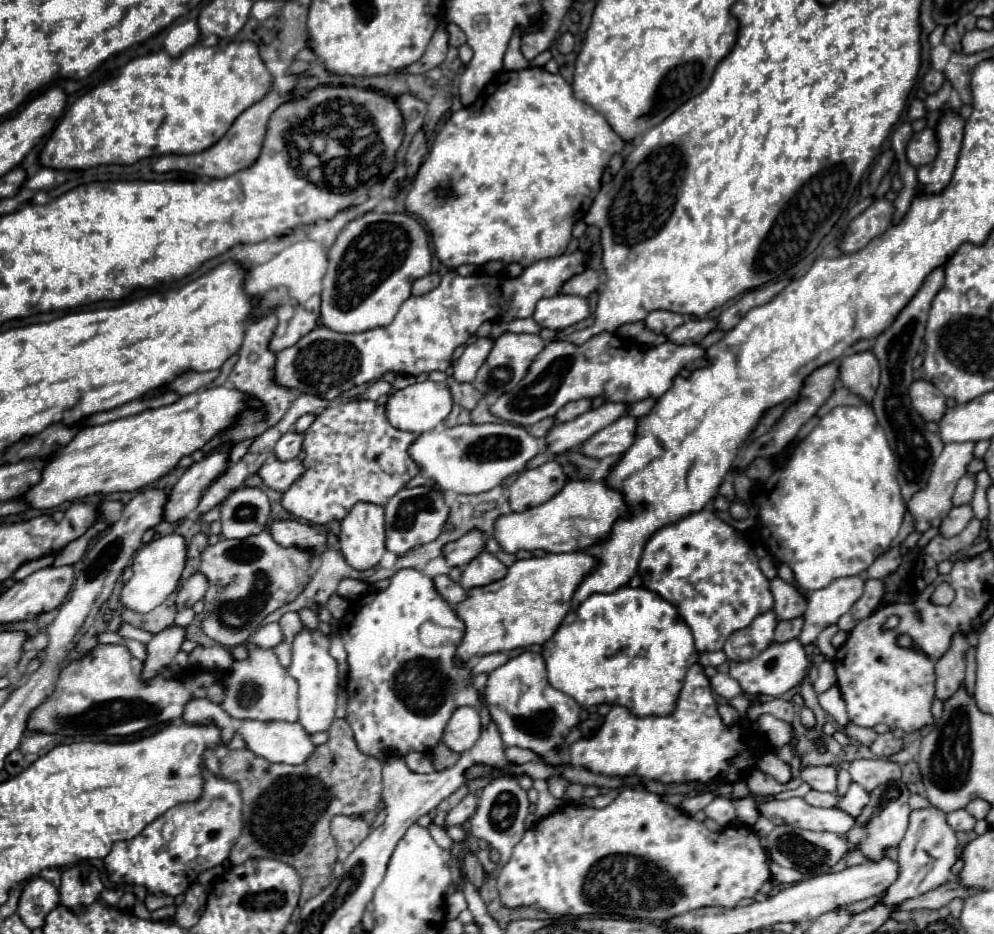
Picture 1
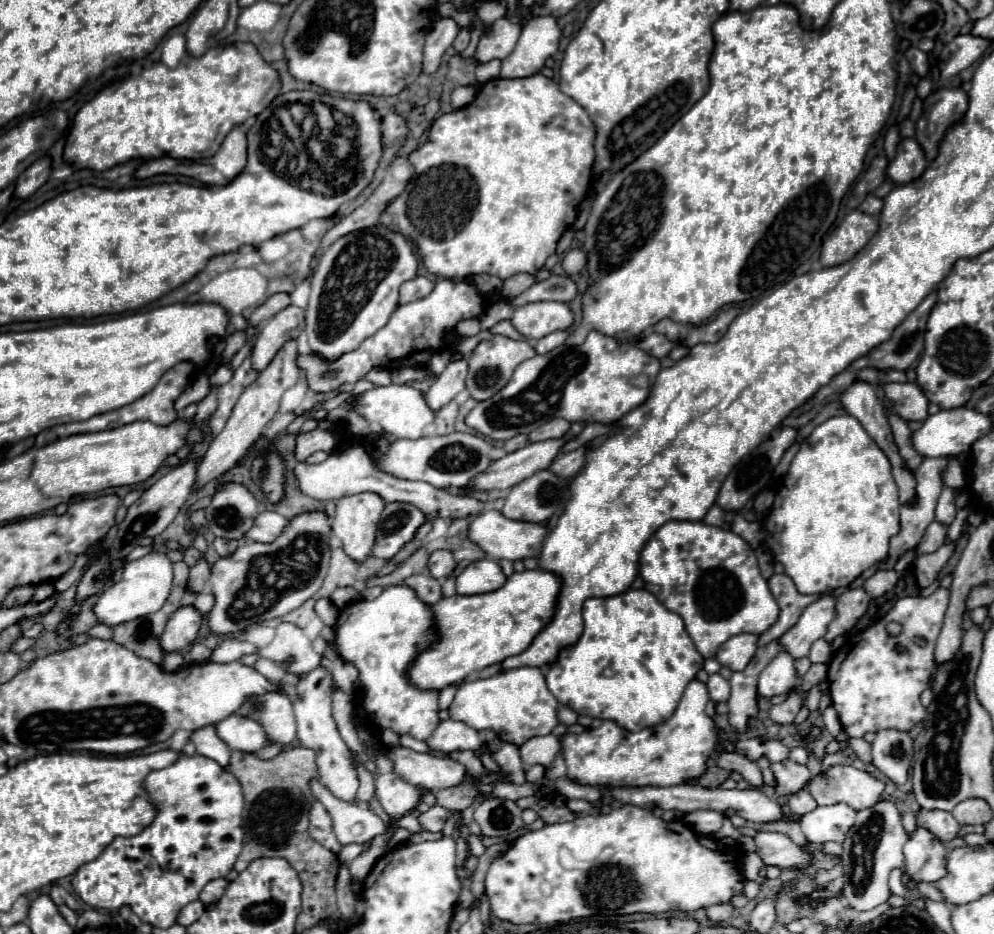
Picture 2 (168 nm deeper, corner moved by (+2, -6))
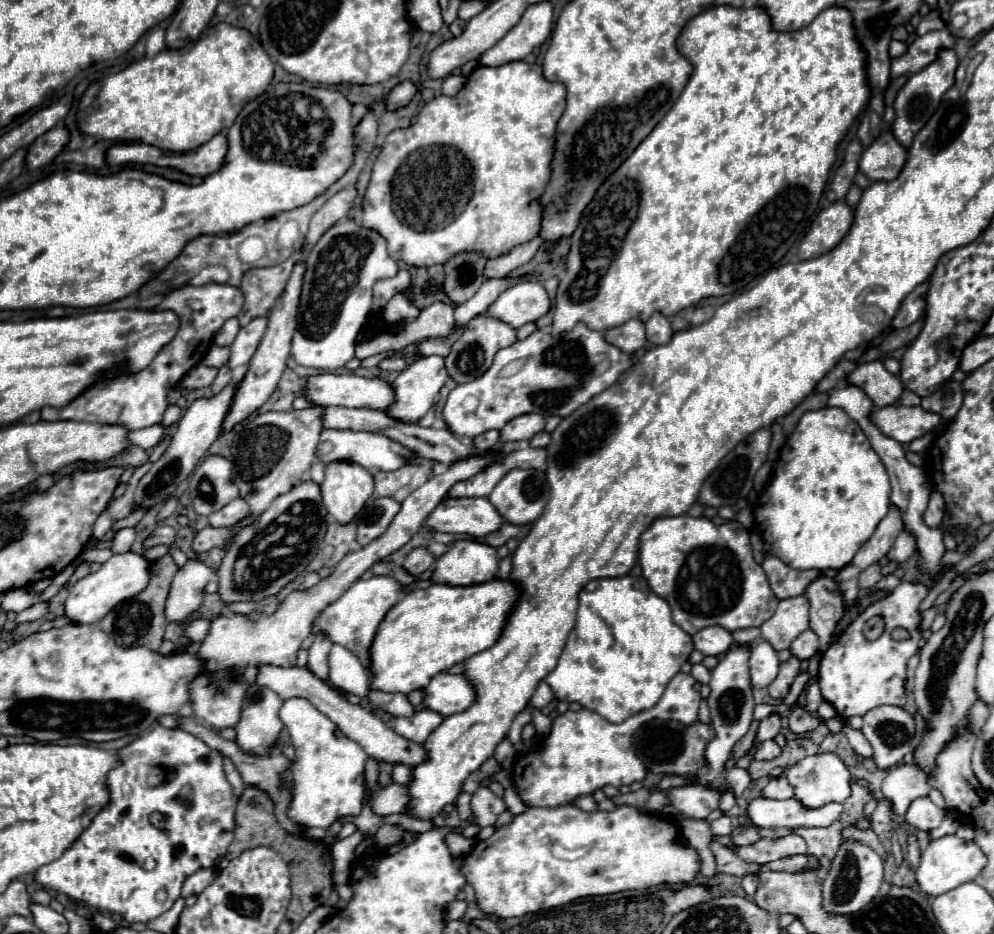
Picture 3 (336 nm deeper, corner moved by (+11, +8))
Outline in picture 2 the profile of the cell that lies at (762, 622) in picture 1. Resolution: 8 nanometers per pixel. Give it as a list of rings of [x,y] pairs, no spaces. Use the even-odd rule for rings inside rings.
[[[738,634],[738,636],[732,636],[730,640],[726,640],[726,644],[722,644],[722,648],[718,648],[716,660],[722,666],[736,672],[736,670],[746,668],[746,664],[752,660],[754,652],[756,652],[756,636]]]

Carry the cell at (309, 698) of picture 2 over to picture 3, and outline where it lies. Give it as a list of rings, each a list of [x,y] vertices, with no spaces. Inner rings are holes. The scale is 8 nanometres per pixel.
[[[305,698],[285,700],[279,718],[289,730],[297,750],[297,760],[291,764],[289,772],[285,772],[285,778],[293,784],[289,816],[307,828],[327,828],[339,818],[357,816],[365,798],[363,770],[369,756]]]

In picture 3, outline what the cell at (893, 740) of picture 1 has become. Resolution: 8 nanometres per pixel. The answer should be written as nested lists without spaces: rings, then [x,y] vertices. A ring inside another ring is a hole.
[[[877,706],[863,716],[863,734],[873,746],[877,768],[891,770],[913,752],[915,720],[899,706]]]

